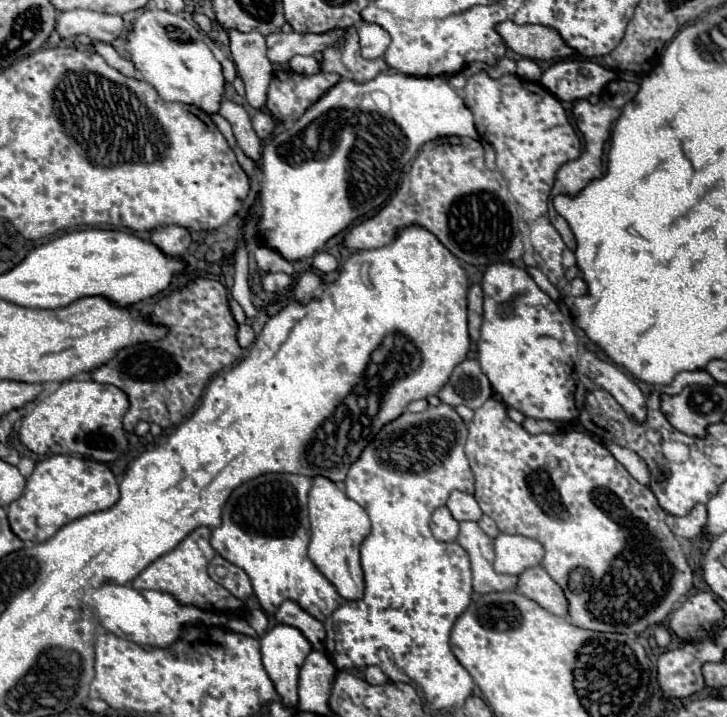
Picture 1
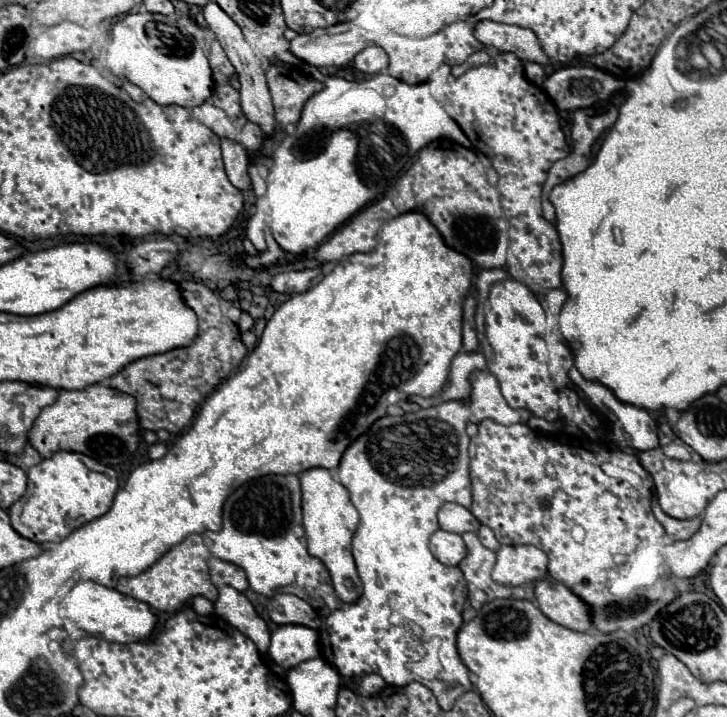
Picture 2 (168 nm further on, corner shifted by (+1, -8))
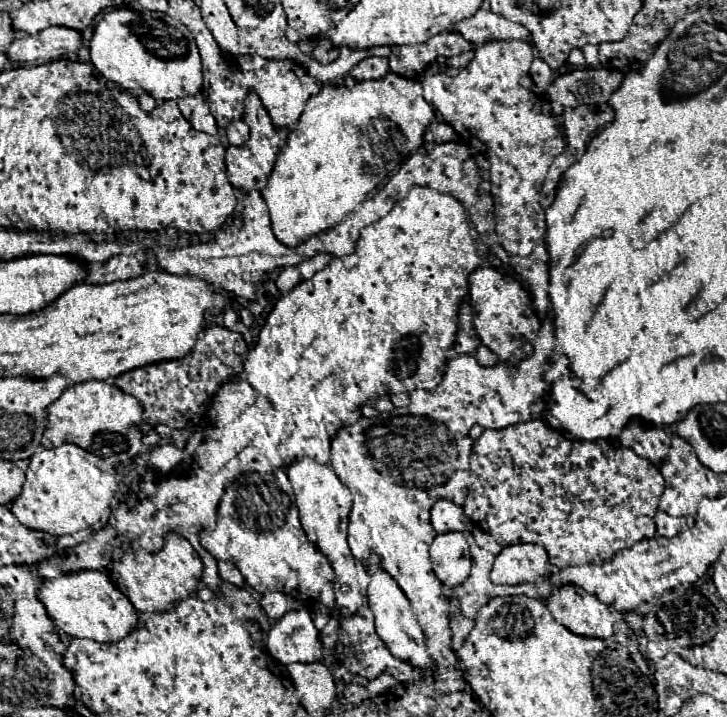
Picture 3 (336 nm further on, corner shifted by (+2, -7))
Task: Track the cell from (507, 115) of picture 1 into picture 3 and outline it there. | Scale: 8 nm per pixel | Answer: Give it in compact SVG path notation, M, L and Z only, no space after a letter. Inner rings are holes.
M487 42L481 48L477 48L475 58L457 70L457 74L451 78L443 72L431 74L431 80L427 76L429 94L427 100L435 106L435 110L441 114L441 118L469 144L475 152L479 152L489 162L489 178L491 178L491 196L495 200L495 230L501 238L501 246L505 250L507 262L511 264L515 276L519 280L529 282L533 298L547 306L547 252L545 252L545 218L539 208L539 190L543 186L543 180L547 176L547 168L551 166L553 158L563 152L565 142L547 142L557 136L551 108L553 102L547 98L547 92L543 88L537 88L533 80L529 78L529 64L533 60L533 46L527 46L527 42Z

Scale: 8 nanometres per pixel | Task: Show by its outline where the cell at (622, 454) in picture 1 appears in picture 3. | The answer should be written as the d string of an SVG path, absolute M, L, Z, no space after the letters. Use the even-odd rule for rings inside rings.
M657 512L653 520L655 520L659 536L667 536L667 538L675 536L675 534L679 534L679 532L683 532L695 524L693 518L673 518L665 512Z

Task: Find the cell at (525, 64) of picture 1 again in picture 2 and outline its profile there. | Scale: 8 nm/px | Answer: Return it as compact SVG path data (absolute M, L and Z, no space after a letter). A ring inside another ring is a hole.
M524 63L524 69L526 69L526 77L534 85L542 85L542 81L544 81L544 69L542 69L542 65L538 65L538 63Z

